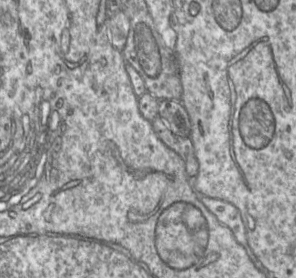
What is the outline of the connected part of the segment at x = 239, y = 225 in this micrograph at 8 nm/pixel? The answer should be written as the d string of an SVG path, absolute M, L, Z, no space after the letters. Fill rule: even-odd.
M199 195L200 202L226 226L234 235L237 242L243 246L249 258L256 257L247 240L244 222L241 222L239 211L233 209L232 202L226 202L217 198Z

